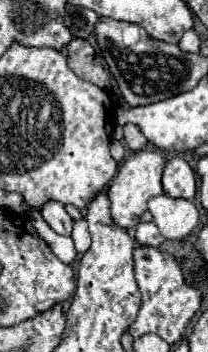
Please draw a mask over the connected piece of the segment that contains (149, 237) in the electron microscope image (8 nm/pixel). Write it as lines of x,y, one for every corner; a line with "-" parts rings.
147,222
147,224
139,224
137,230
135,230
135,238
139,244
143,246
161,246
163,244
163,236
159,234
157,226
153,222

